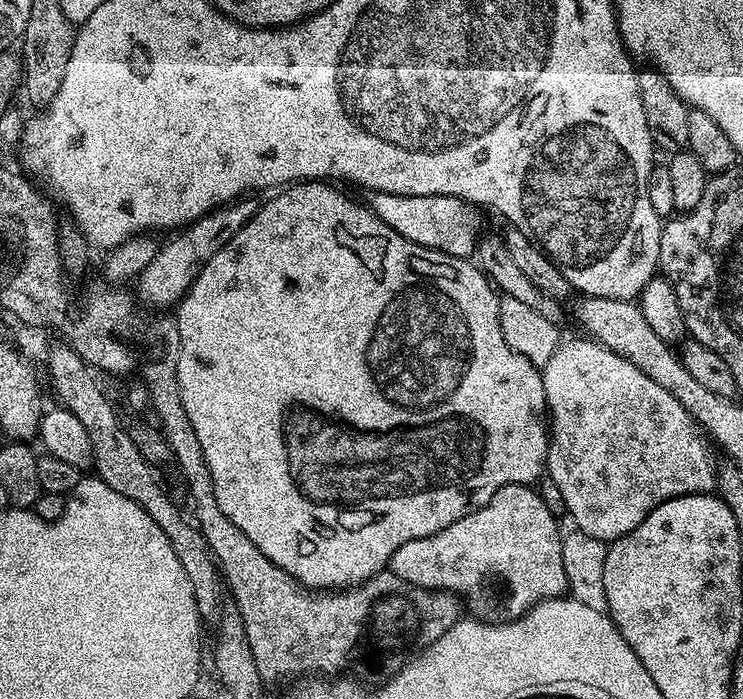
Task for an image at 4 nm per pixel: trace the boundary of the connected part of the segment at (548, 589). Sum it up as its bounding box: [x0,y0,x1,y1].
[390,484,569,618]

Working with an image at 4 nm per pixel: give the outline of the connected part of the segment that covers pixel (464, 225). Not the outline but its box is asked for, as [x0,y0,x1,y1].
[368,192,480,259]

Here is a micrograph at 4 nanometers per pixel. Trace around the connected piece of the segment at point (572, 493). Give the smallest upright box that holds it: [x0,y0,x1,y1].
[542,338,718,542]

